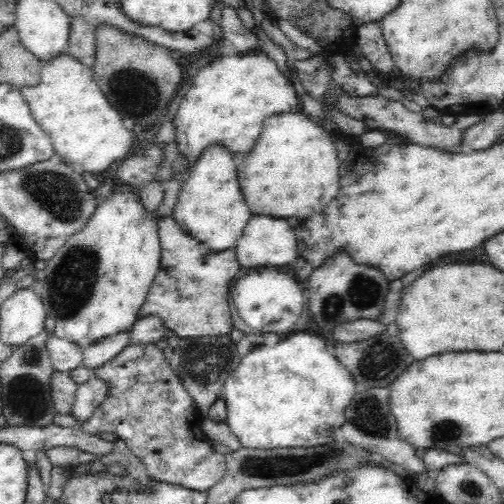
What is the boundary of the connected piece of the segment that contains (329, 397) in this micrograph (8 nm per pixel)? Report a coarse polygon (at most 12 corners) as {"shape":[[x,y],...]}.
{"shape":[[325,340],[256,348],[225,380],[242,448],[340,437],[355,380]]}

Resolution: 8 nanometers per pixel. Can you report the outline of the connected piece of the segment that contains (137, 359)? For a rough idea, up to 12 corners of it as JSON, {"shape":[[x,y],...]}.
{"shape":[[156,346],[95,374],[112,392],[74,426],[118,435],[159,482],[208,491],[226,457]]}

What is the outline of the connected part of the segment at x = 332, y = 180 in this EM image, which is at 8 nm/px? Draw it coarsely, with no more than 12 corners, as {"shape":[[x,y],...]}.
{"shape":[[270,116],[233,159],[253,216],[324,216],[342,189],[332,137]]}

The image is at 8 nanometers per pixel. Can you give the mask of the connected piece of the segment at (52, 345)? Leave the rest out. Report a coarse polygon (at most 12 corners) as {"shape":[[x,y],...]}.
{"shape":[[53,319],[46,343],[55,372],[69,373],[83,364],[83,349],[54,337]]}

